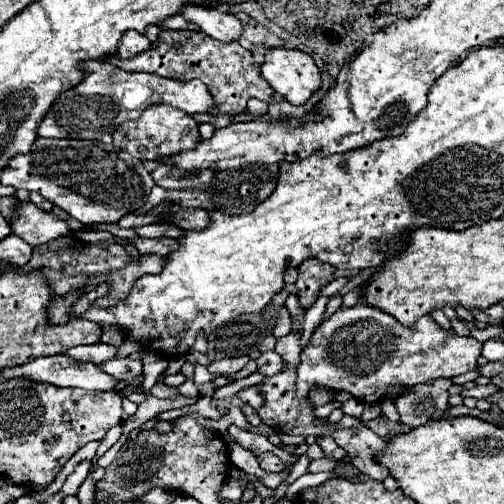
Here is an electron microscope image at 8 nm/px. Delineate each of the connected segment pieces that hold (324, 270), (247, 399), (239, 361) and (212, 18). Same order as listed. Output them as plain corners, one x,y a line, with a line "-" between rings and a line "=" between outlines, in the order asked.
309,259
303,265
299,265
299,279
297,279
297,289
299,289
299,301
307,309
315,299
319,297
319,289
333,281
333,265
321,263
317,259
=
259,385
249,387
249,389
243,389
243,391
239,393
239,399
241,399
243,403
249,403
253,409
259,409
259,407
263,405
263,395
259,393
=
233,357
233,359
221,359
221,361
213,361
209,365
209,373
211,375
233,375
237,373
245,363
249,361
249,357
=
185,5
181,15
199,25
201,31
205,31
209,37
223,41
223,43
233,43
239,41
243,35
243,25
235,15
221,13
217,9
205,9
205,7
195,7
195,5

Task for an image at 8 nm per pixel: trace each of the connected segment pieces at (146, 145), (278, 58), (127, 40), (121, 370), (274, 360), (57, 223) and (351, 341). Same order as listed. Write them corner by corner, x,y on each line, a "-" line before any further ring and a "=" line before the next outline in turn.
149,105
139,119
129,119
113,131
113,145
141,161
161,161
161,157
195,149
197,141
201,141
199,123
189,113
171,105
=
271,49
261,65
263,77
289,103
305,105
307,99
321,89
321,73
313,57
303,51
=
127,31
119,43
119,55
121,59
129,59
129,57
135,57
137,53
143,53
149,47
151,47
151,41
145,35
137,31
=
125,357
125,359
111,359
111,361
105,361
101,363
103,371
109,373
111,377
117,377
119,381
125,381
129,387
135,387
139,389
139,377
141,377
141,371
143,371
143,365
141,361
137,359
131,359
131,357
=
265,351
265,353
261,353
261,357
257,359
257,371
259,373
263,373
265,377
271,377
271,375
275,375
275,373
279,373
281,371
281,367
283,367
283,361
281,361
281,357
275,353
275,351
=
21,203
17,213
19,215
11,219
11,229
31,247
49,243
57,237
65,237
71,233
71,227
65,221
61,221
53,213
37,209
33,203
=
359,301
351,309
335,311
311,335
311,341
307,349
301,353
301,363
297,367
297,395
307,397
313,385
321,385
331,391
347,391
361,403
379,403
383,401
385,391
391,385
411,387
411,385
419,385
431,379
439,379
439,377
451,379
455,375
473,371
477,367
479,355
481,355
481,343
477,339
447,333
429,315
421,317
415,323
415,329
409,329
409,327
403,327
395,317
381,313
379,309
369,307
367,303

